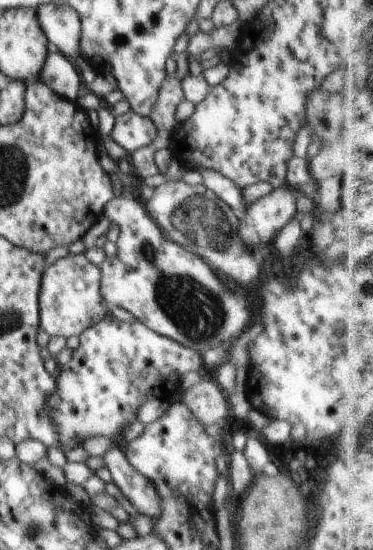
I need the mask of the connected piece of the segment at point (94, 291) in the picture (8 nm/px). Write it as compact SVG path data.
M68 253L66 257L47 266L40 282L39 322L40 328L49 336L66 340L80 336L87 328L109 316L108 308L100 294L101 270L84 256Z

